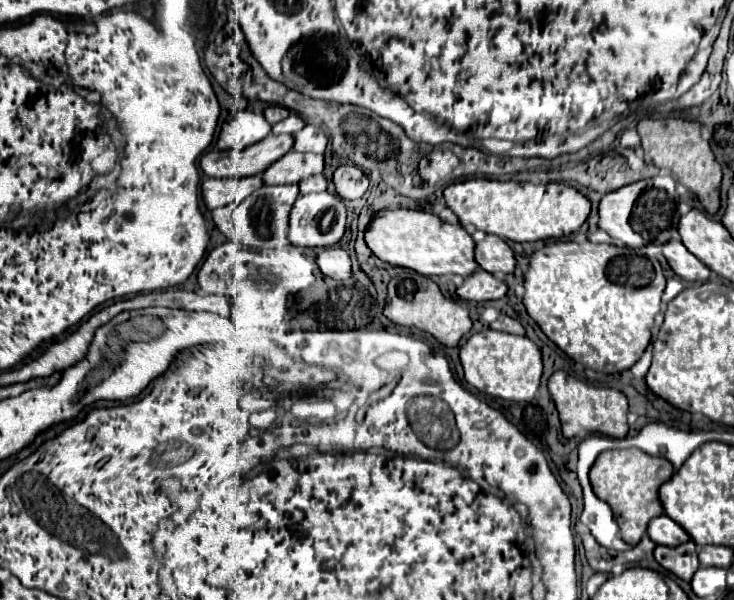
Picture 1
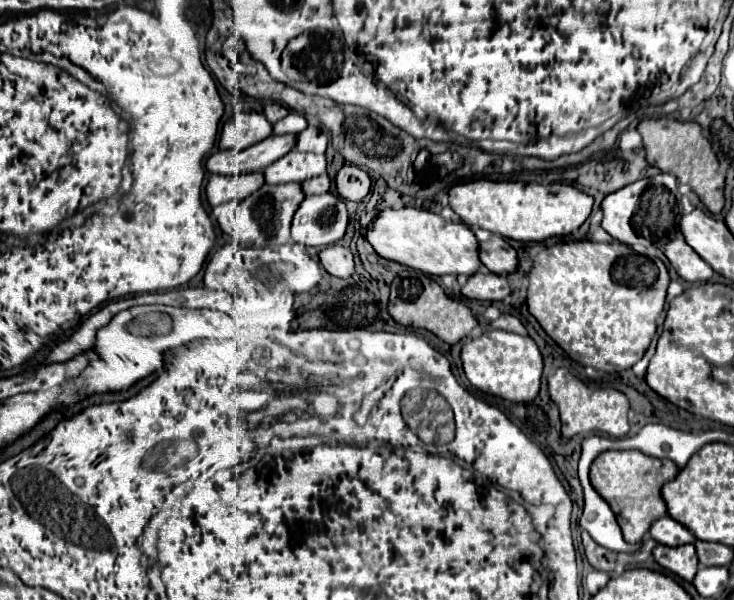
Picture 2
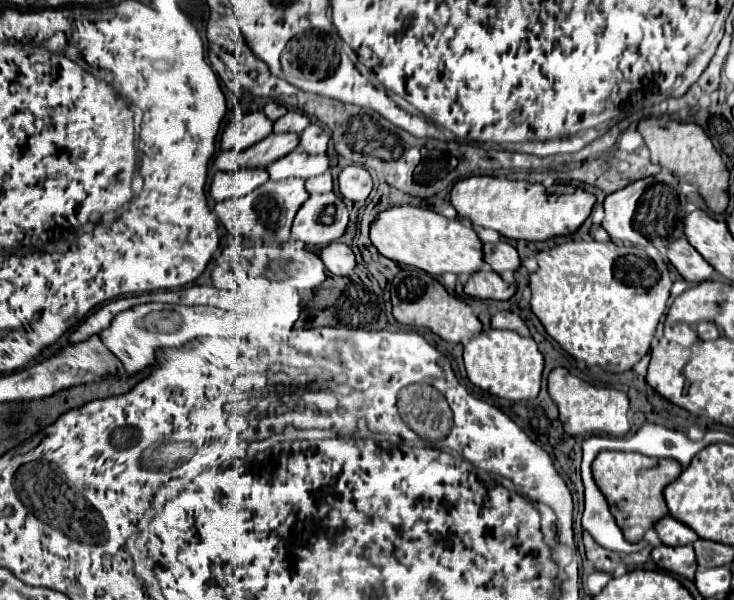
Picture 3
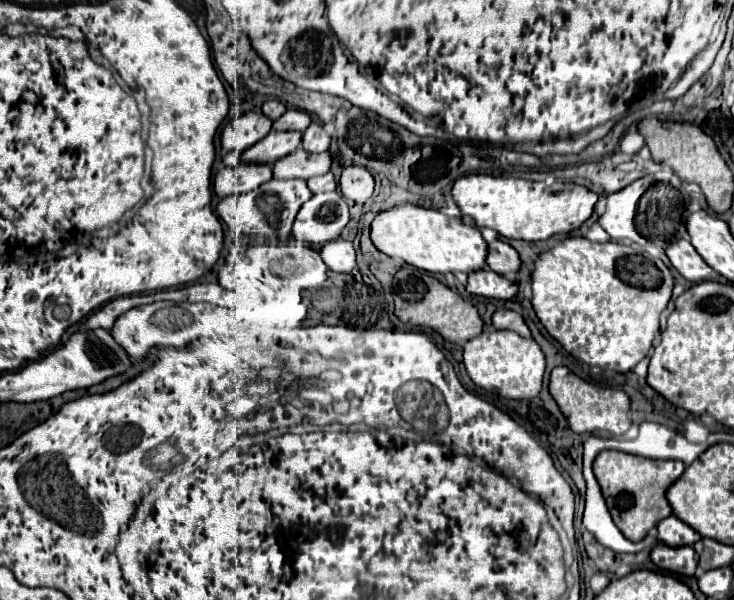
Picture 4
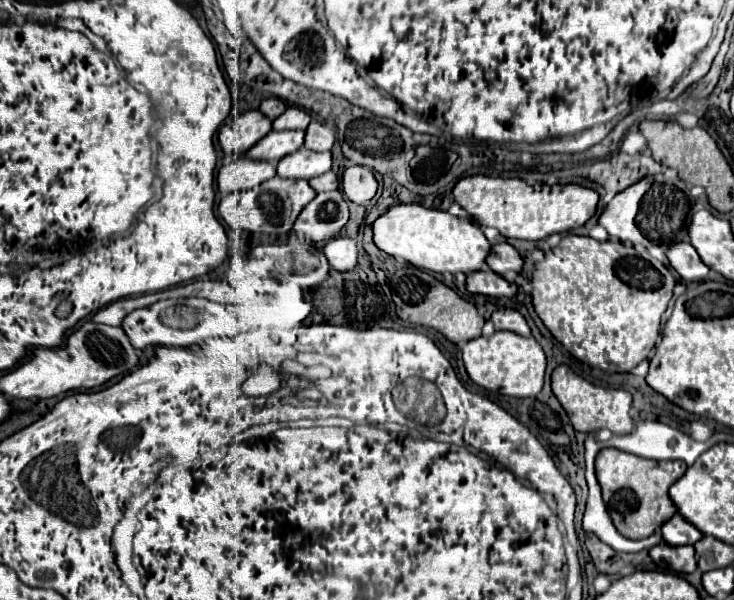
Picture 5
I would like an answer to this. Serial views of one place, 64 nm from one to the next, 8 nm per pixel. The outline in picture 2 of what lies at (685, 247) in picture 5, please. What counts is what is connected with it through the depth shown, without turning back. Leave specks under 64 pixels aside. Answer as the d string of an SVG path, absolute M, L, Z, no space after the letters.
M676 238L668 242L664 254L674 266L674 270L678 272L678 276L682 276L686 282L708 282L710 280L712 268L708 268L708 264L704 264L704 260L700 260L700 256L692 252L692 248L686 244L684 238Z

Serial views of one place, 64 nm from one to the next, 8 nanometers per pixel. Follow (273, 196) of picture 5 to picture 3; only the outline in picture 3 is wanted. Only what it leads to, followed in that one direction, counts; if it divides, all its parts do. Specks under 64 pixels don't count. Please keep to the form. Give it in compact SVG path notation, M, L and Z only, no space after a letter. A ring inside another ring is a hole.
M268 180L248 196L236 198L236 204L232 204L232 224L228 224L228 230L234 236L262 240L264 244L286 242L290 238L292 220L298 208L306 202L306 198L308 198L308 192L304 188L304 180L282 180L282 182ZM250 210L252 210L252 220L248 222L246 216L250 216Z

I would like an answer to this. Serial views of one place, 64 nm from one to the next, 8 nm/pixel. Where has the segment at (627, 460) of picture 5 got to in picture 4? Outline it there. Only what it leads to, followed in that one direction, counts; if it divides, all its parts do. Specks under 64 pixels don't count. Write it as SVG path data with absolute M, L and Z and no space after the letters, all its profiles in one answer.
M604 450L596 456L594 476L602 488L614 524L628 540L638 542L646 538L650 528L672 514L666 490L678 476L682 476L684 468L686 466L680 460L650 460L618 450Z

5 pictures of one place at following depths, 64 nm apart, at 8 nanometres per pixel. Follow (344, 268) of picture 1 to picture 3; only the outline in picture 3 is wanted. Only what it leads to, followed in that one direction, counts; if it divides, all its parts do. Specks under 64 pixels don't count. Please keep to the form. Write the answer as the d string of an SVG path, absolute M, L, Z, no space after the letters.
M332 242L328 246L322 248L320 252L320 258L324 262L324 266L332 272L332 274L338 274L338 276L348 276L352 274L354 266L356 266L356 260L354 260L354 252L348 244L344 242Z

